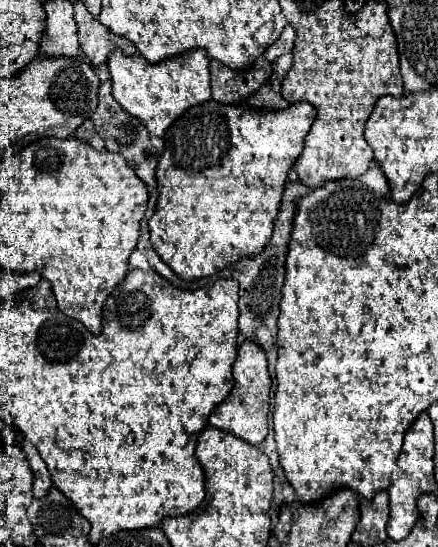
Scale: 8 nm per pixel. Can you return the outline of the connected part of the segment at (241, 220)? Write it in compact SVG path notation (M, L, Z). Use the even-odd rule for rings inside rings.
M208 101L188 109L172 123L164 135L164 155L160 157L156 171L158 205L148 227L152 247L182 281L196 281L206 275L214 275L244 257L254 257L266 247L280 211L286 175L300 157L304 137L308 135L314 119L316 109L304 101L282 111L218 105L218 101Z

